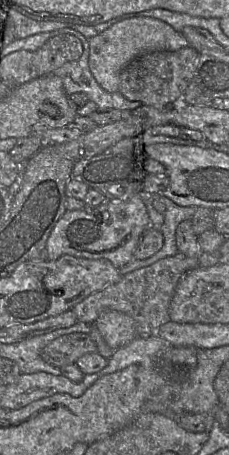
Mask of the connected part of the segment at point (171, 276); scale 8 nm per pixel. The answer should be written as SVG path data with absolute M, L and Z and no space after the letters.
M178 252L175 256L160 259L148 267L122 275L117 283L90 295L72 310L78 322L87 324L94 324L100 313L105 310L119 311L134 319L137 337L156 336L158 329L170 321L170 303L179 280L185 273L197 267L198 258L187 257Z

